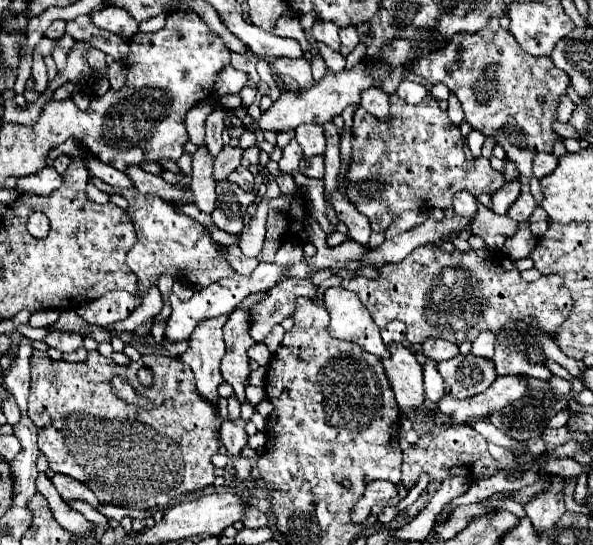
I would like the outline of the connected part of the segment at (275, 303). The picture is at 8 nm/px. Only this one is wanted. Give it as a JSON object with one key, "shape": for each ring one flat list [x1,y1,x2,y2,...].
{"shape":[[288,279,284,287,270,289,268,297,252,307,252,327,250,335,260,343,274,325,282,323,284,317,294,313,296,297,316,297,318,285,312,279]]}

